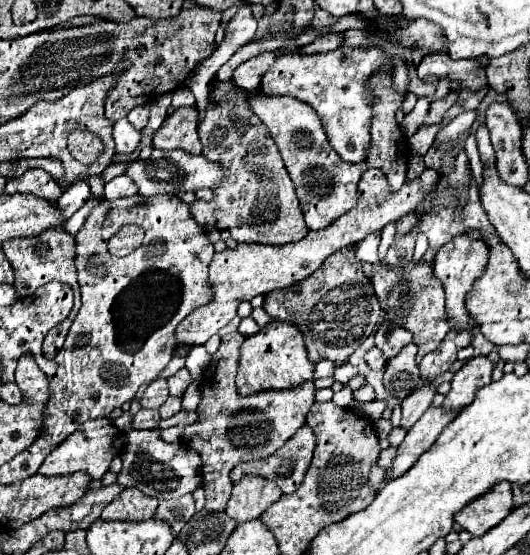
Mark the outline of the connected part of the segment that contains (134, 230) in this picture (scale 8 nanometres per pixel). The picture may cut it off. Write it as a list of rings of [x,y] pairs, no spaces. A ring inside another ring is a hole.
[[[125,225],[110,239],[108,249],[112,255],[128,255],[142,245],[144,236],[144,229],[139,225]]]

